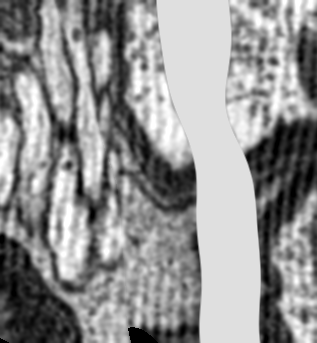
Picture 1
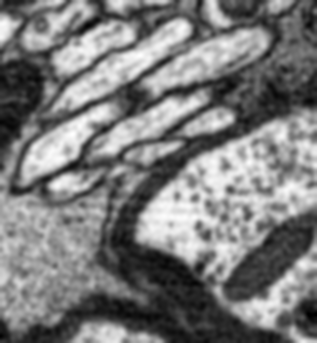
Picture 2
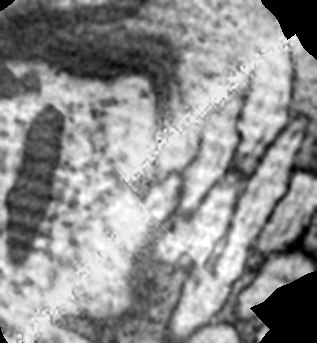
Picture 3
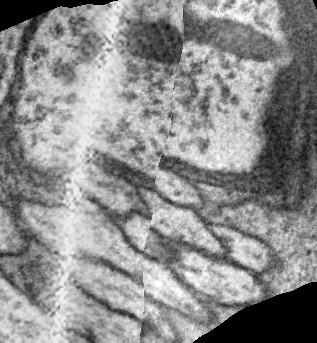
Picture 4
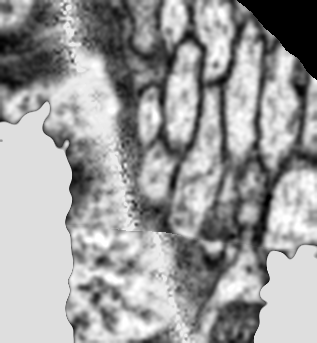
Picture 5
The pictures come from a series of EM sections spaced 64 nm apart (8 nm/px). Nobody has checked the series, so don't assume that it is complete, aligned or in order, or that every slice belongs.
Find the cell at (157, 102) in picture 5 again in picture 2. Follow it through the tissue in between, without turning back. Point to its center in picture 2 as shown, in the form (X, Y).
(149, 153)

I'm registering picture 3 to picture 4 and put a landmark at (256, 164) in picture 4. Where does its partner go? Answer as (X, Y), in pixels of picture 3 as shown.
(148, 68)

